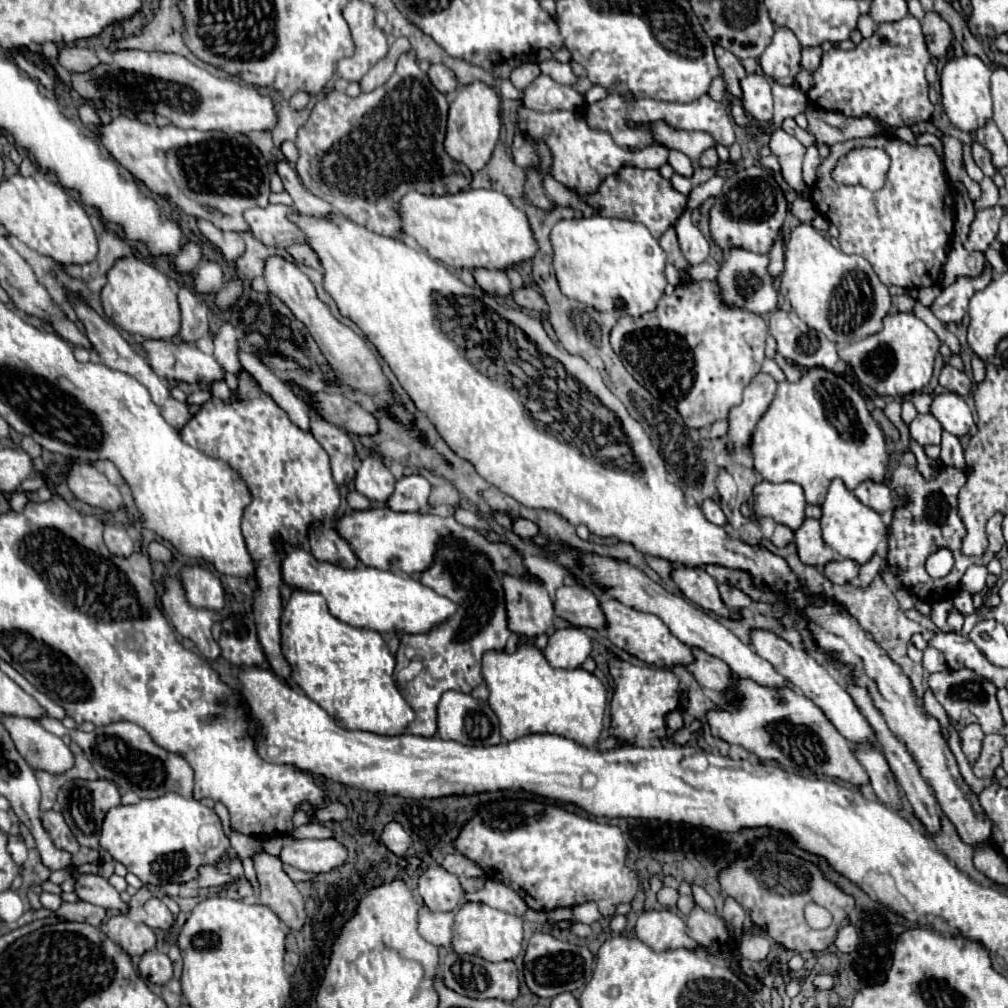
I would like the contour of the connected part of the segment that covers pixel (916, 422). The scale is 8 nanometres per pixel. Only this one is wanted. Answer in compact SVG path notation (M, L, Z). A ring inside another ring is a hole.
M918 414L908 428L910 428L910 436L918 444L922 444L922 446L940 444L942 426L940 426L940 422L932 414Z

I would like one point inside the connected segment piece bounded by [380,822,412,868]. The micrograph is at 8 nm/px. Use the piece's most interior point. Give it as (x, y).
(394, 837)

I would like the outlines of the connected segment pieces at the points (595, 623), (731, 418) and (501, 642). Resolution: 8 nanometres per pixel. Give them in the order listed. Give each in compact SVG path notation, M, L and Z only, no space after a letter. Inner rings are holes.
M582 584L574 586L560 586L554 594L554 616L570 622L572 626L580 628L594 628L604 630L604 614L600 610L598 598Z
M758 374L744 388L744 400L738 406L734 406L728 414L728 424L730 424L728 436L732 440L730 452L750 442L754 426L762 418L762 414L768 410L774 398L774 392L776 392L776 382L768 374Z
M444 538L434 554L430 568L420 572L418 580L458 604L456 614L452 614L440 626L434 626L430 632L406 634L400 638L404 644L416 646L416 658L420 658L420 662L424 664L422 674L408 682L406 702L416 712L416 720L408 726L408 732L430 738L438 730L436 706L440 702L440 696L446 690L472 692L472 688L482 684L482 654L486 650L502 650L512 632L508 628L502 578L492 568L492 562L484 552L476 552L452 538Z

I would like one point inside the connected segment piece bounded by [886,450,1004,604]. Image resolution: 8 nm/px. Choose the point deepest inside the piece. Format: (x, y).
(928, 518)

